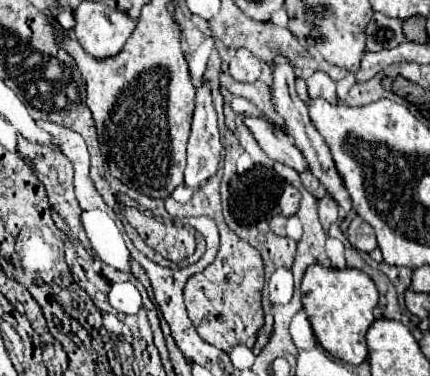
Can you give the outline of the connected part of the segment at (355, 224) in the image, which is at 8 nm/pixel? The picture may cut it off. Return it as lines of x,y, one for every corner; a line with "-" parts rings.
356,217
356,219
350,223
350,227
348,227
348,231
346,231
346,237
348,237
348,241
352,243
352,247
358,249
358,251
370,253
370,251
376,247
374,229
372,229
366,221
362,221
362,217

